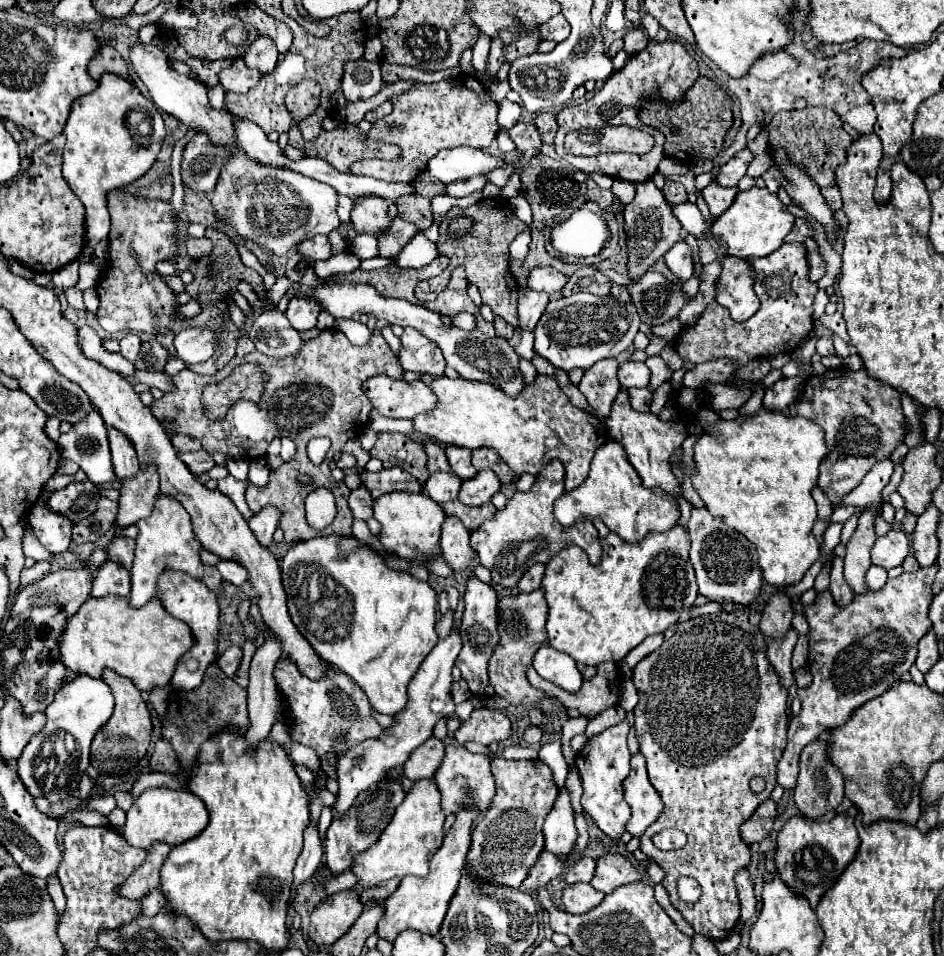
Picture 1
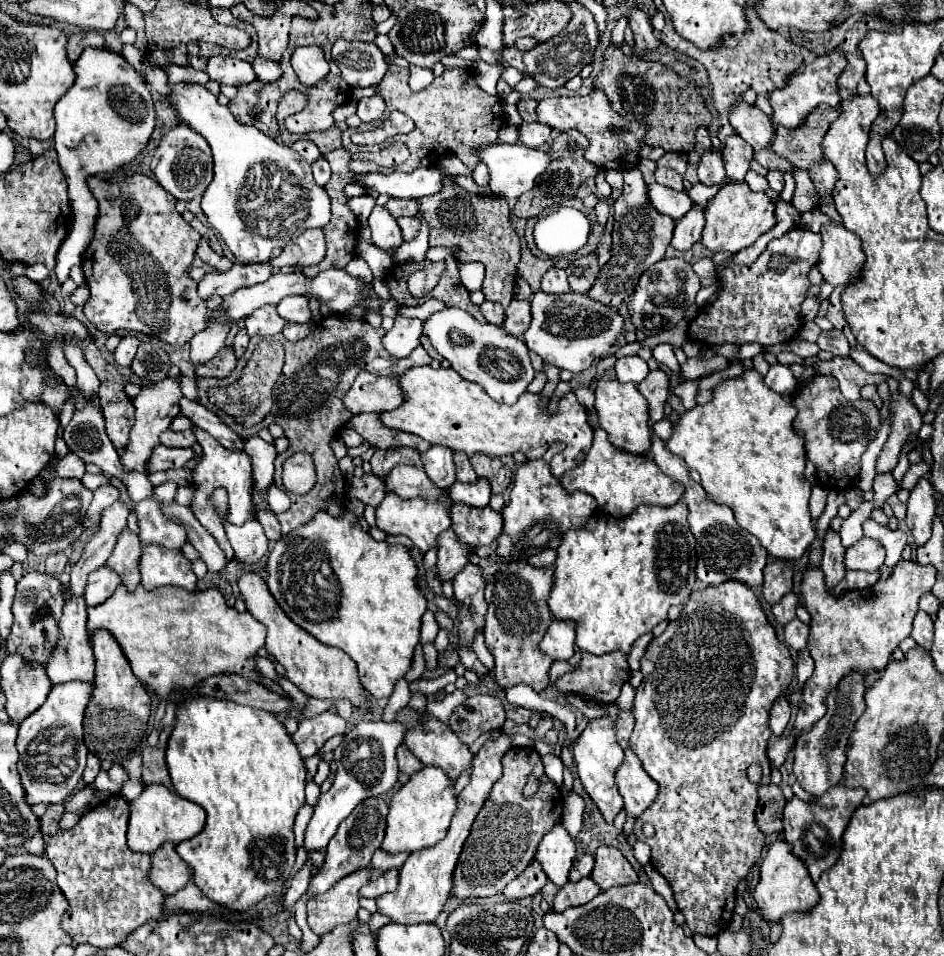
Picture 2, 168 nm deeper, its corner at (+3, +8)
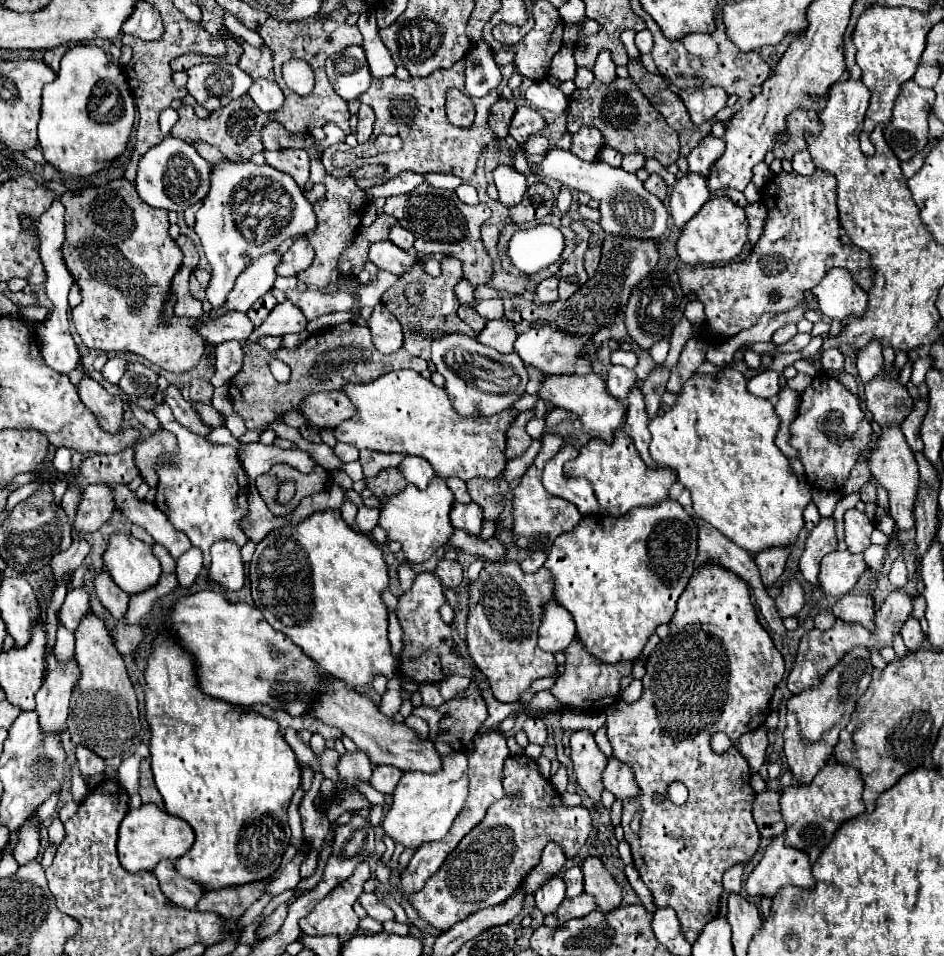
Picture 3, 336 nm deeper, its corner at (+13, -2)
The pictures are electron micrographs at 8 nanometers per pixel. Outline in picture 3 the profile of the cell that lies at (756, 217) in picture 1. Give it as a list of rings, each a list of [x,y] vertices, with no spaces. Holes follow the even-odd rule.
[[[723,195],[723,197],[709,199],[701,207],[701,211],[683,227],[677,241],[677,255],[687,265],[727,263],[741,255],[747,239],[749,239],[749,223],[745,211]]]

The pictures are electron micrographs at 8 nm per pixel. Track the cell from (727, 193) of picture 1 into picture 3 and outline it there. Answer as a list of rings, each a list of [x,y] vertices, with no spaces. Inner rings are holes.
[[[709,135],[707,139],[703,139],[703,143],[699,147],[695,147],[689,153],[689,171],[697,173],[697,175],[703,175],[707,179],[709,173],[711,173],[713,163],[723,155],[723,151],[725,151],[723,139],[717,139],[717,137]]]

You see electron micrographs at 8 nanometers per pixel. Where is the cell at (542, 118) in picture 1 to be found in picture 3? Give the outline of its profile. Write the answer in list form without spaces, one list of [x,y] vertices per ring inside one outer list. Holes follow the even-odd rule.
[[[499,99],[493,109],[491,109],[491,117],[489,117],[489,125],[491,129],[497,133],[499,139],[505,139],[507,133],[509,133],[509,125],[511,125],[511,119],[515,115],[515,103],[513,101],[507,101],[507,99]]]

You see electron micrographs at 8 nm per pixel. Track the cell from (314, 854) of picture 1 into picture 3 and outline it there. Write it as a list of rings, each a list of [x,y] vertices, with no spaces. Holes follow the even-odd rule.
[[[287,903],[279,905],[279,907],[273,911],[273,915],[269,915],[269,917],[261,923],[261,927],[257,929],[257,939],[265,939],[265,937],[273,935],[275,931],[279,931],[279,927],[281,927],[283,921],[285,921],[285,917],[287,917]]]

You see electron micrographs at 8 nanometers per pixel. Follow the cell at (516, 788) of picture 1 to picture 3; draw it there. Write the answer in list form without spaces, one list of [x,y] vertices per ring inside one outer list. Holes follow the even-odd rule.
[[[511,755],[503,767],[505,793],[521,793],[523,799],[513,801],[503,797],[495,801],[485,819],[467,833],[459,847],[445,859],[443,867],[427,881],[427,885],[409,897],[417,913],[433,927],[447,931],[467,915],[503,903],[521,885],[525,875],[539,863],[541,851],[549,841],[565,849],[567,859],[573,859],[585,845],[593,825],[589,811],[579,807],[565,807],[559,793],[545,781],[539,767],[527,755]]]

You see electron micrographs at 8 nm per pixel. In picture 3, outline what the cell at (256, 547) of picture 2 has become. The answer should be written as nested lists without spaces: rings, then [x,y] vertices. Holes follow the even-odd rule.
[[[221,539],[211,547],[211,559],[213,559],[213,563],[211,563],[211,569],[209,569],[209,577],[213,581],[217,581],[219,585],[223,585],[225,589],[239,591],[245,583],[245,563],[241,559],[241,547],[231,539]]]

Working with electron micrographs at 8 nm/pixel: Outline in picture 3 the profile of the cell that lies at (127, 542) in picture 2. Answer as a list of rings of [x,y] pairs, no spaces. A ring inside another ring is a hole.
[[[103,569],[95,575],[95,591],[103,603],[103,607],[113,615],[113,617],[121,617],[127,611],[129,605],[129,595],[125,591],[121,591],[115,581],[111,579],[111,575]]]

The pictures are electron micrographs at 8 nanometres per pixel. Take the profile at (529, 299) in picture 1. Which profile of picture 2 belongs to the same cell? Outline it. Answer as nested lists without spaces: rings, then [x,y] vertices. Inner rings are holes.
[[[511,301],[511,305],[505,309],[503,329],[513,337],[521,337],[529,327],[529,323],[531,323],[529,301]]]

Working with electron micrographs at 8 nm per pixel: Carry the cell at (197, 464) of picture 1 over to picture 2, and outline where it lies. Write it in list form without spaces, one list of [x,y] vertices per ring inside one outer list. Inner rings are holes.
[[[157,445],[157,449],[153,449],[145,469],[147,473],[153,471],[169,471],[169,469],[181,469],[187,461],[193,459],[193,449],[169,449],[165,445]]]

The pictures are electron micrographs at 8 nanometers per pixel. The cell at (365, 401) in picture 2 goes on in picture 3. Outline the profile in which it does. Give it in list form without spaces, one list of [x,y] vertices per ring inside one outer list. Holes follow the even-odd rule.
[[[321,391],[305,399],[301,413],[309,419],[311,425],[333,429],[343,421],[351,419],[357,413],[357,409],[351,403],[351,399],[343,395],[343,391]]]

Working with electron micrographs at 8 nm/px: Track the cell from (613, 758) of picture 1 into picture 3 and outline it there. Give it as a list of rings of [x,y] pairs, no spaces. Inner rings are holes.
[[[575,731],[571,735],[571,761],[577,775],[577,785],[593,799],[595,807],[601,803],[601,773],[607,765],[607,757],[599,751],[589,731]]]

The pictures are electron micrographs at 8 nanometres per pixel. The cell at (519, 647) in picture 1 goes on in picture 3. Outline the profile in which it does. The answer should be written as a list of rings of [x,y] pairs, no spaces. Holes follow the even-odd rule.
[[[487,563],[477,583],[469,583],[469,595],[467,651],[477,669],[489,679],[497,701],[519,701],[535,679],[549,677],[557,669],[555,657],[537,647],[537,629],[545,605],[553,599],[553,575],[545,567],[527,575],[519,565]]]

